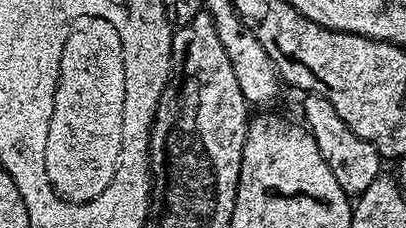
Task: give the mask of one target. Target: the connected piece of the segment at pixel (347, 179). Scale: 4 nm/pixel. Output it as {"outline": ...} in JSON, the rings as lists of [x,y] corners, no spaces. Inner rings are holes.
{"outline":[[[309,94],[302,100],[305,100],[301,104],[305,111],[304,127],[309,136],[315,138],[315,146],[319,146],[319,154],[323,154],[331,174],[335,174],[335,182],[339,182],[346,196],[361,196],[363,190],[367,190],[367,186],[371,186],[371,182],[375,182],[375,178],[382,175],[382,156],[375,150],[375,146],[371,146],[371,142],[359,138],[359,134],[355,134],[355,130],[351,130],[351,126],[347,126],[347,122],[343,122],[339,114],[335,114],[335,106],[331,106],[327,98]]]}

